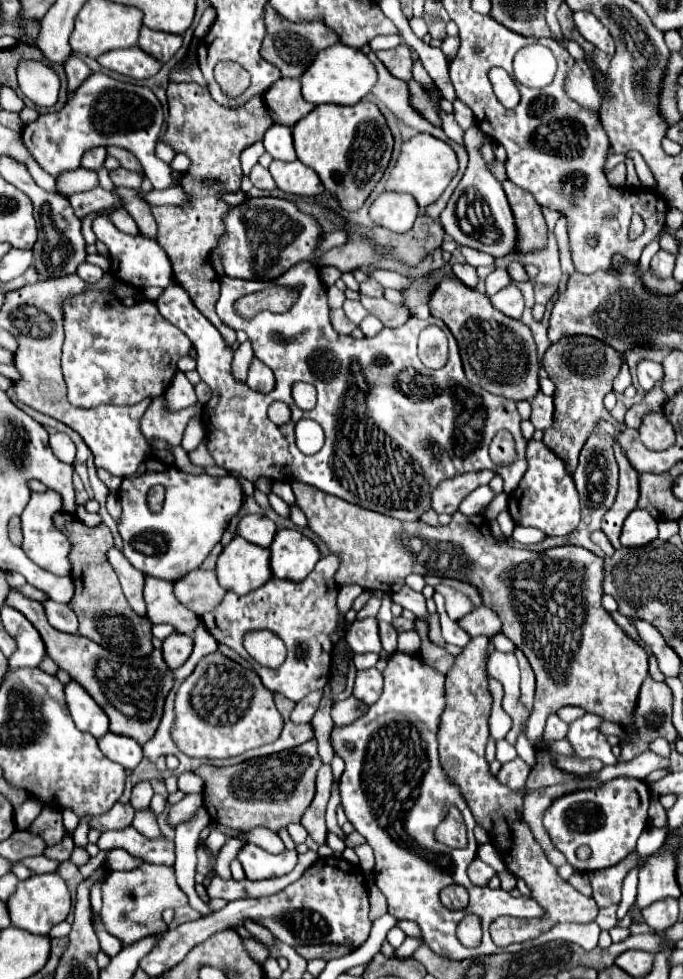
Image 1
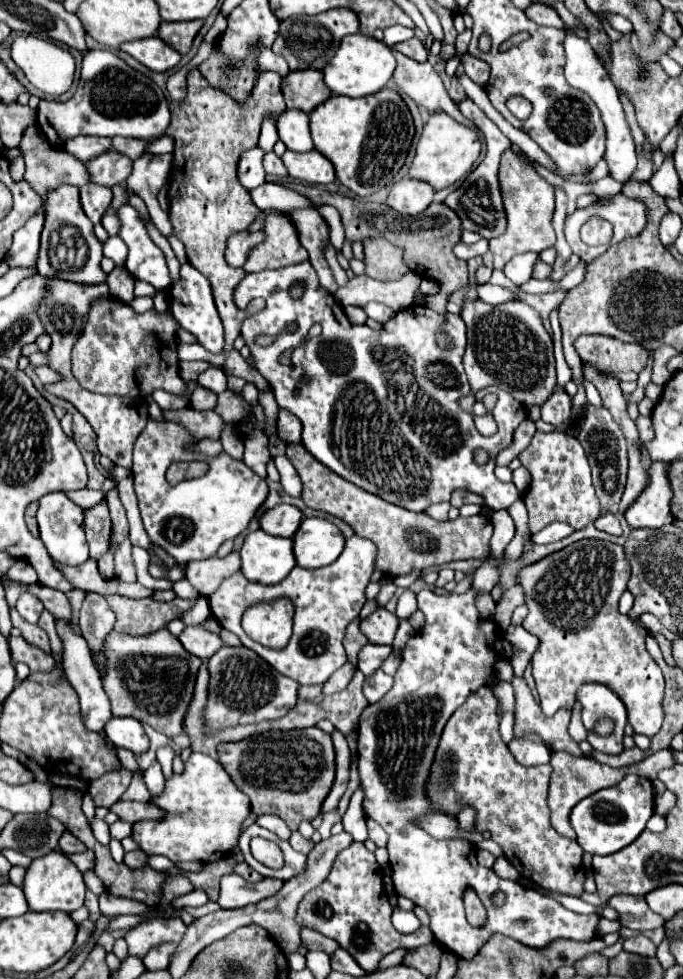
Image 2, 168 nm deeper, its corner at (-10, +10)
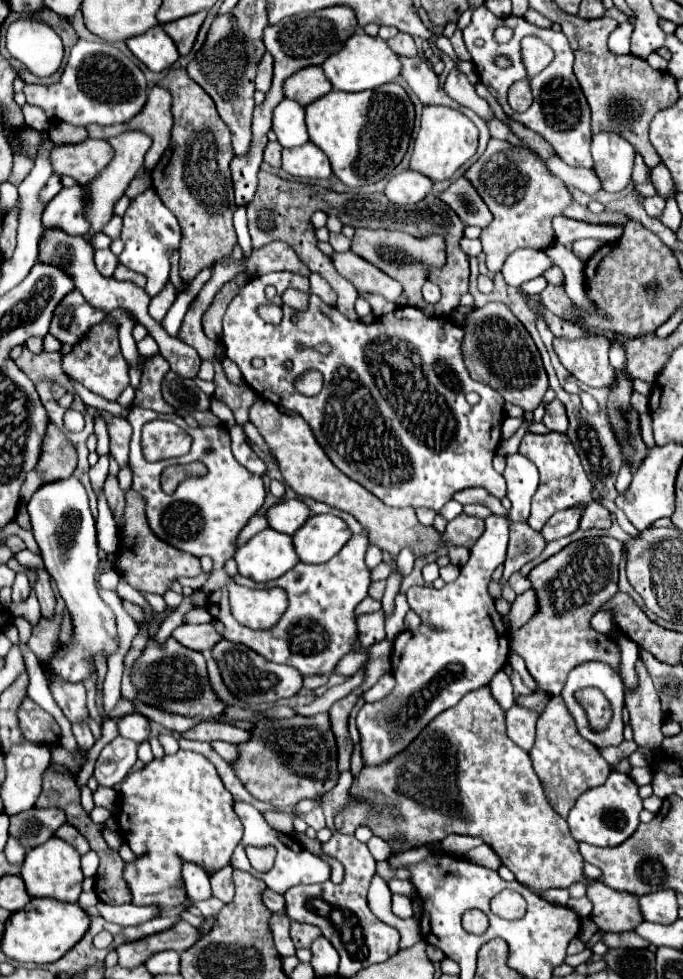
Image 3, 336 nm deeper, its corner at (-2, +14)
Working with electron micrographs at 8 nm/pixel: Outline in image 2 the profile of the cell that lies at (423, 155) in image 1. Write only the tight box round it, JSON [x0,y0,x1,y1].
[409,112,481,190]

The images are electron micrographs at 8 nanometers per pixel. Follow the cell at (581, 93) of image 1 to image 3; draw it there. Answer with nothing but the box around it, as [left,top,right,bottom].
[591,132,635,192]

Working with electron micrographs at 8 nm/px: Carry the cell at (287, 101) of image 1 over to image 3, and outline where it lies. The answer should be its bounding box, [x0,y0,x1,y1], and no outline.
[285,66,331,106]

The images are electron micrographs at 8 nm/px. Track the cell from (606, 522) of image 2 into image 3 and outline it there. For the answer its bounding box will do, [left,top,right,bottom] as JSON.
[581,502,611,530]

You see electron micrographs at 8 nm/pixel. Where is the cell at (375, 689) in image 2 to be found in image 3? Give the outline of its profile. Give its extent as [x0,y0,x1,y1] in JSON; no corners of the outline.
[363,674,395,702]

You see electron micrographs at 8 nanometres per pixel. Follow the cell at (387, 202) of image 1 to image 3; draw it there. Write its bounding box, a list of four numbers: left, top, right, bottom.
[385,170,433,204]

